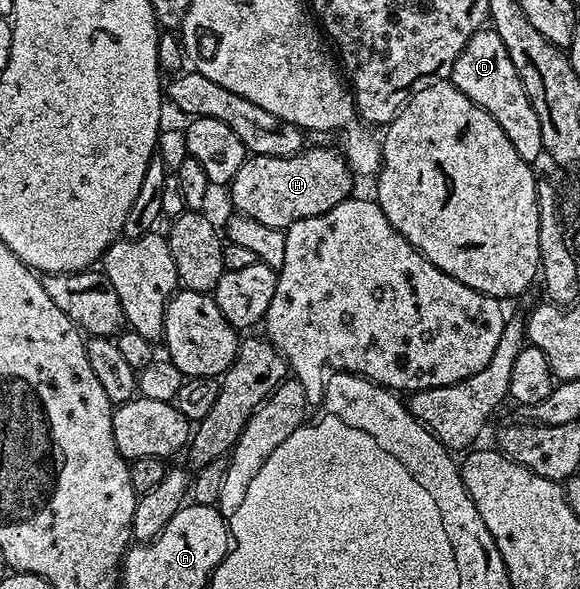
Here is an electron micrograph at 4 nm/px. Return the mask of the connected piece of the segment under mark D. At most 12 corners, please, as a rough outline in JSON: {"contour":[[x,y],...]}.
{"contour":[[494,29],[469,37],[449,82],[485,109],[526,163],[541,121]]}

